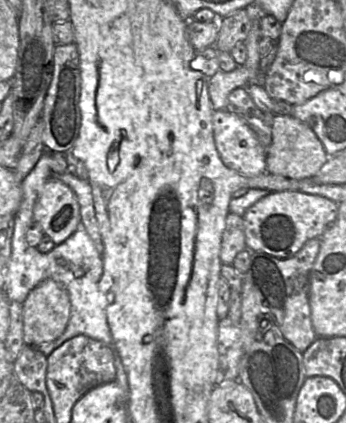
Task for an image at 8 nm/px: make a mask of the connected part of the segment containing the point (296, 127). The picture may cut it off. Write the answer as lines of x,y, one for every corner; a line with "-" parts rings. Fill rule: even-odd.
276,115
272,124
272,142
266,154
266,171
290,179
305,180
315,176
327,162
328,154
314,131
292,115

